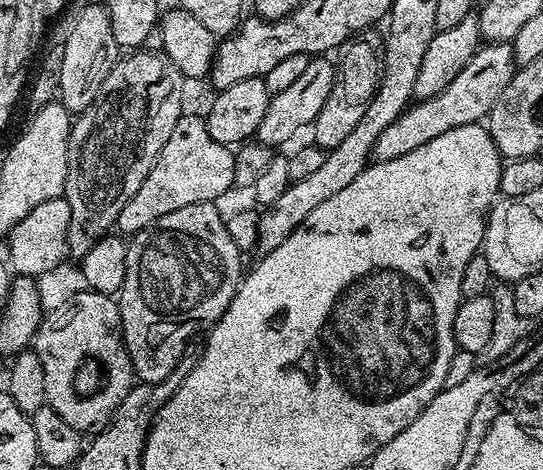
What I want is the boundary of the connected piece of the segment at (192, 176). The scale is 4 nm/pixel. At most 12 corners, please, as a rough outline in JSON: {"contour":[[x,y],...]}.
{"contour":[[202,116],[179,117],[118,232],[235,184],[234,152]]}

